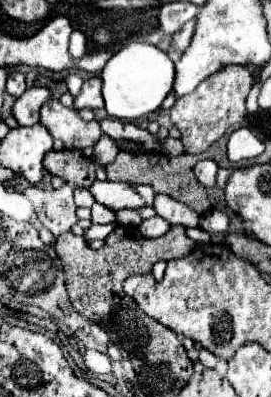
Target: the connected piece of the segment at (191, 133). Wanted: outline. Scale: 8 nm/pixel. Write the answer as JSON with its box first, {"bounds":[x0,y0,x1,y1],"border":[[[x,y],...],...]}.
{"bounds":[171,66,251,154],"border":[[[229,66],[221,72],[205,78],[195,92],[177,98],[171,108],[171,122],[181,132],[181,142],[187,154],[201,154],[205,152],[217,138],[221,138],[229,126],[243,122],[245,98],[251,90],[251,72],[245,66]]]}

